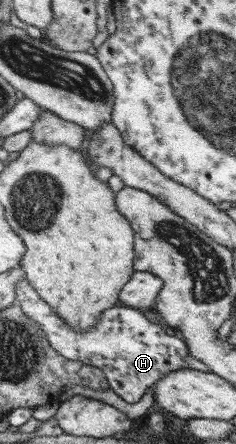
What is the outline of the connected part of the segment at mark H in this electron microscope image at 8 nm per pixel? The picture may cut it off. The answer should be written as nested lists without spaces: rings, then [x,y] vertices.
[[[27,279],[19,281],[17,291],[16,305],[22,307],[30,319],[40,324],[56,352],[68,359],[100,368],[121,401],[138,403],[146,391],[165,375],[184,369],[184,361],[191,355],[186,340],[168,335],[162,324],[154,324],[146,319],[144,310],[139,308],[117,305],[107,309],[101,320],[88,331],[76,331],[50,303],[44,301],[34,284]]]

